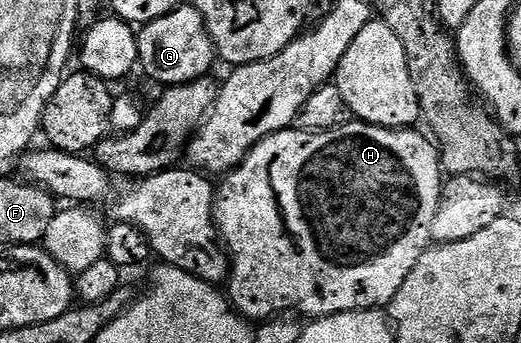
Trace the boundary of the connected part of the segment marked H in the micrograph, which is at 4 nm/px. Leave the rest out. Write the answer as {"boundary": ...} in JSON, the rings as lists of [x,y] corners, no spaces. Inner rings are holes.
{"boundary":[[[349,119],[342,127],[321,133],[307,133],[304,129],[295,127],[283,129],[259,141],[241,165],[237,165],[221,180],[224,182],[216,189],[216,206],[212,209],[212,217],[216,221],[216,232],[220,234],[221,242],[230,258],[226,296],[241,317],[252,323],[263,323],[277,315],[295,311],[301,318],[319,319],[346,311],[383,310],[388,306],[394,295],[398,295],[398,287],[406,283],[406,275],[414,271],[414,263],[418,263],[418,259],[422,259],[422,255],[433,244],[434,211],[438,211],[442,188],[439,148],[427,136],[424,138],[422,134],[415,133],[416,131],[412,127],[387,129],[355,119]]]}

